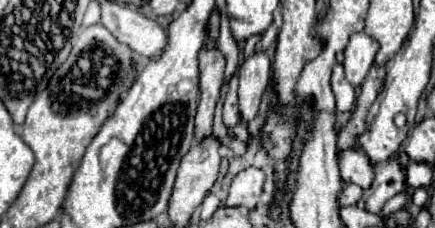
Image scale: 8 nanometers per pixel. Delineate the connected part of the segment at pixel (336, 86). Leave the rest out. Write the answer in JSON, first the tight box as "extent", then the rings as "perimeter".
{"extent":[330,65,356,111],"perimeter":[[[334,65],[332,69],[332,79],[330,79],[334,97],[336,97],[336,111],[352,111],[354,101],[356,101],[356,91],[344,77],[344,67]]]}

